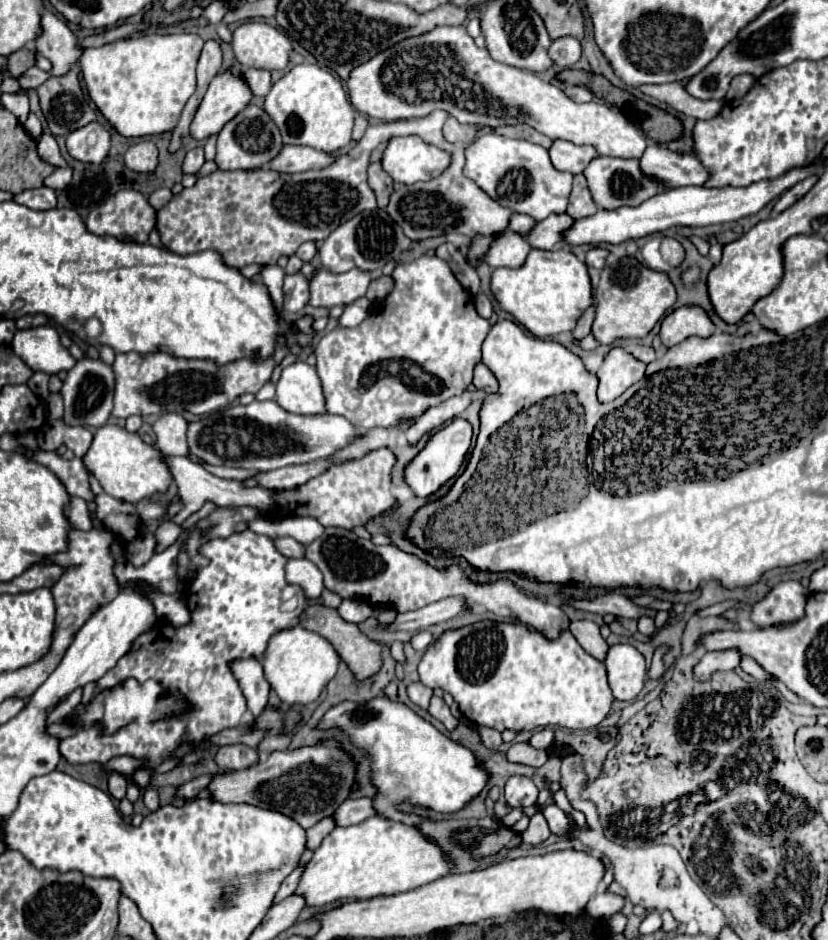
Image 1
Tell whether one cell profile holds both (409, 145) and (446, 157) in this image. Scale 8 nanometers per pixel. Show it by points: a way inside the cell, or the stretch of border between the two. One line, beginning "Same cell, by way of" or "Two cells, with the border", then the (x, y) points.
Same cell, by way of (438, 156)

